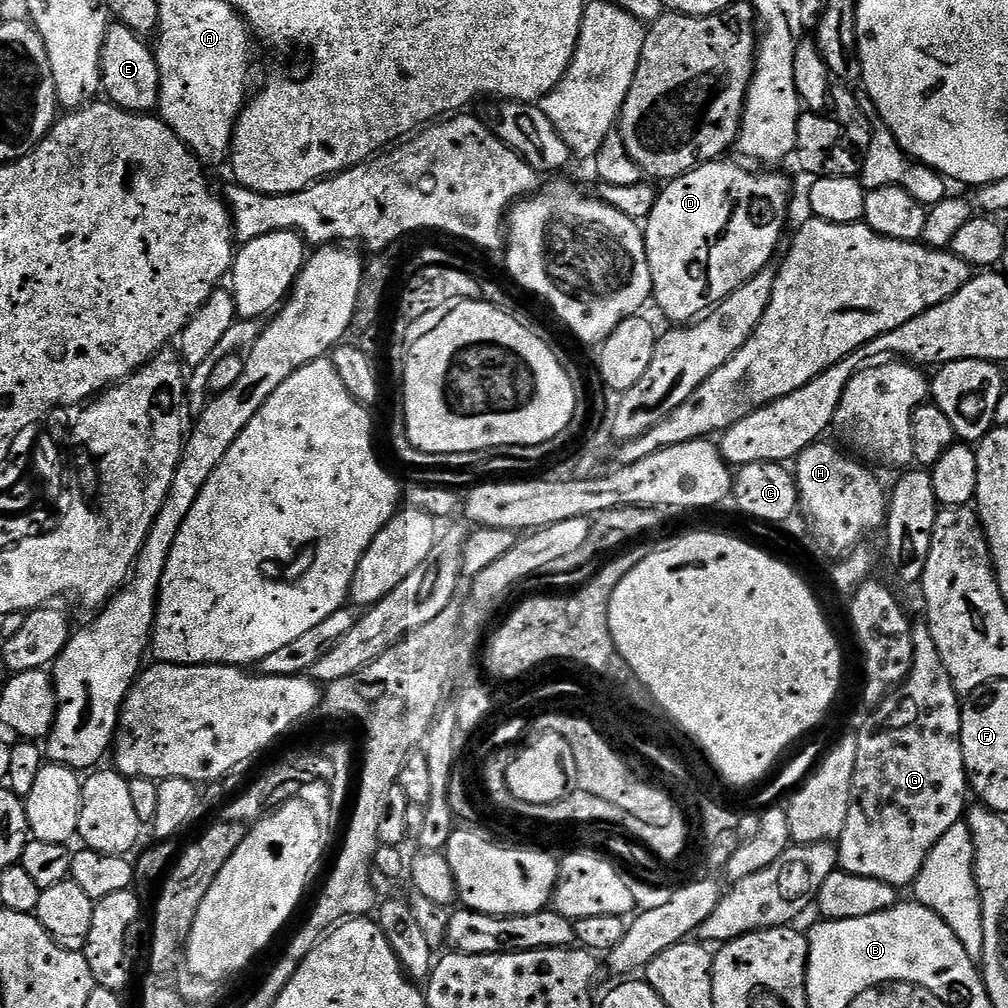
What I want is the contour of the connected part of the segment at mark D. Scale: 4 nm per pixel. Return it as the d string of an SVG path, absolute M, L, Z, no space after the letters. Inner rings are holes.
M729 158L711 160L709 164L700 164L694 170L682 174L677 180L669 180L659 189L654 210L650 210L647 220L643 221L642 231L644 233L644 249L646 258L650 266L652 275L652 296L654 304L664 311L664 316L668 322L675 322L683 326L697 318L705 315L709 310L720 304L733 292L738 290L750 278L758 275L762 269L769 267L773 263L772 255L776 252L776 247L780 244L780 239L784 236L784 223L788 220L788 180L784 176L779 176L776 170L760 170L764 172L751 172L748 168L743 168L740 164L735 164Z

